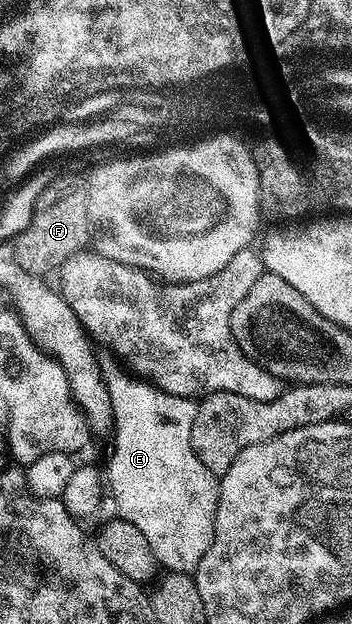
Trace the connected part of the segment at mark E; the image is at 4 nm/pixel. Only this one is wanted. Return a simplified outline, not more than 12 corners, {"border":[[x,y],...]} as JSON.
{"border":[[101,359],[107,487],[166,572],[211,549],[197,403]]}

